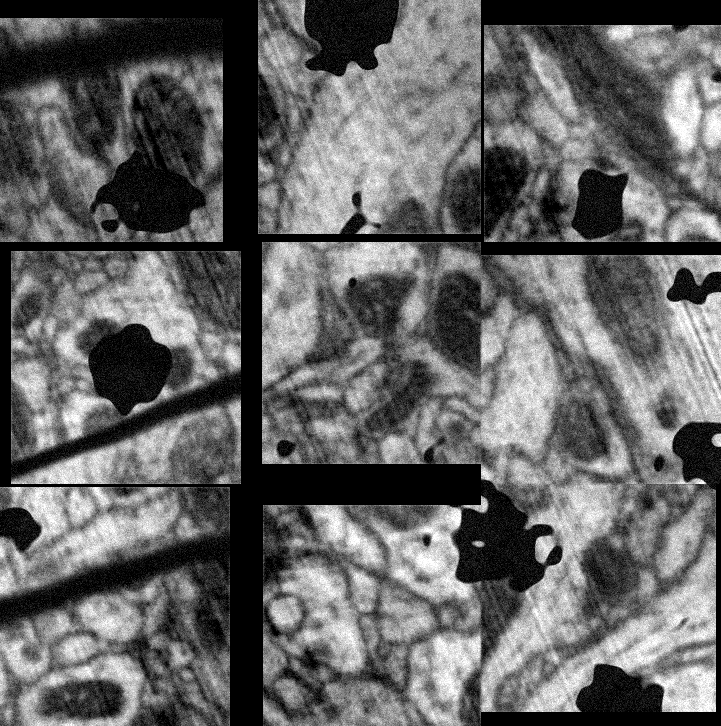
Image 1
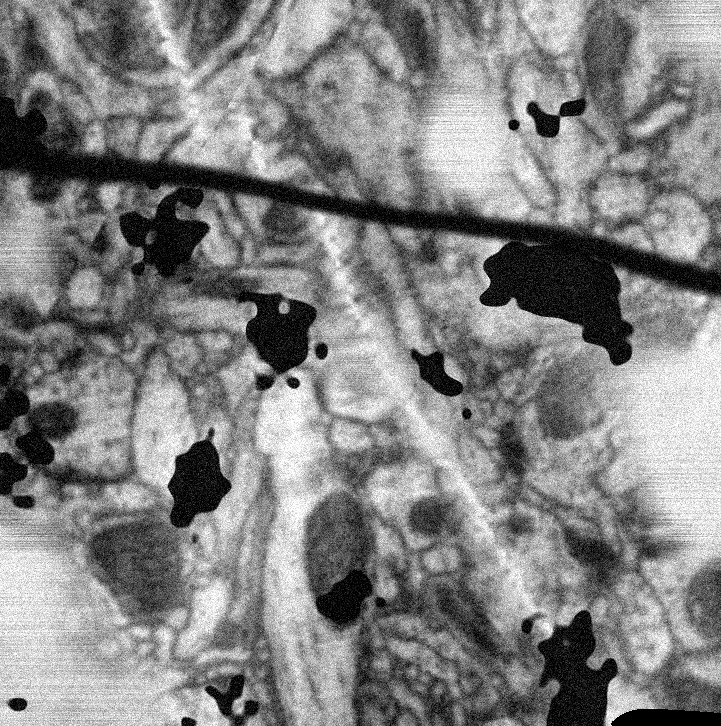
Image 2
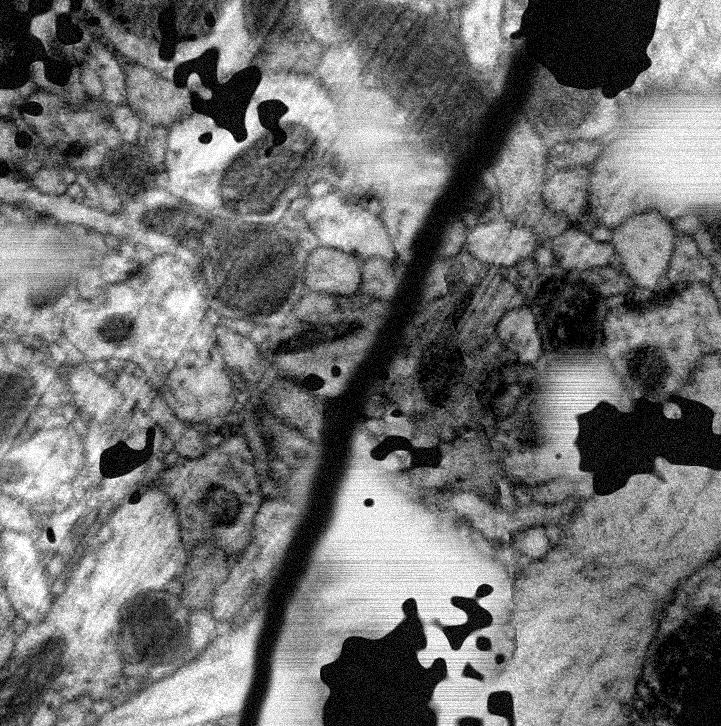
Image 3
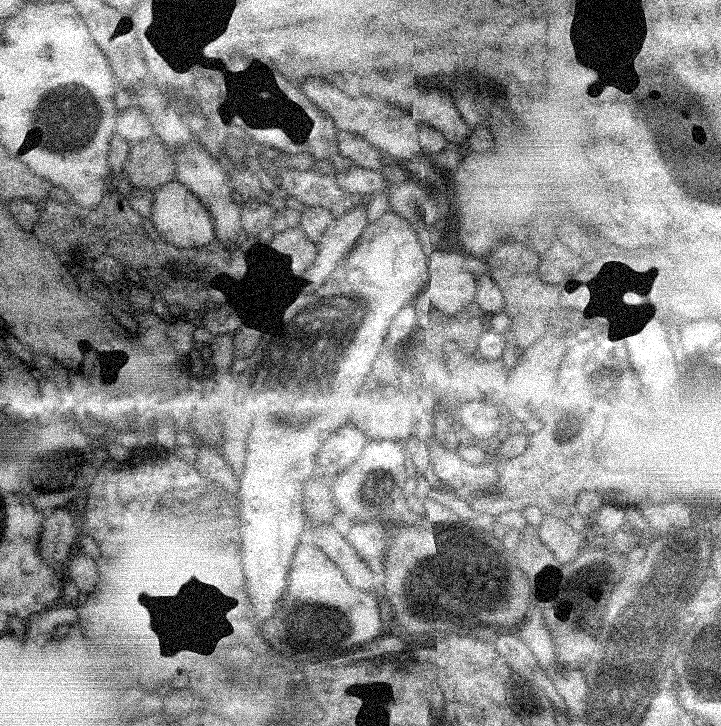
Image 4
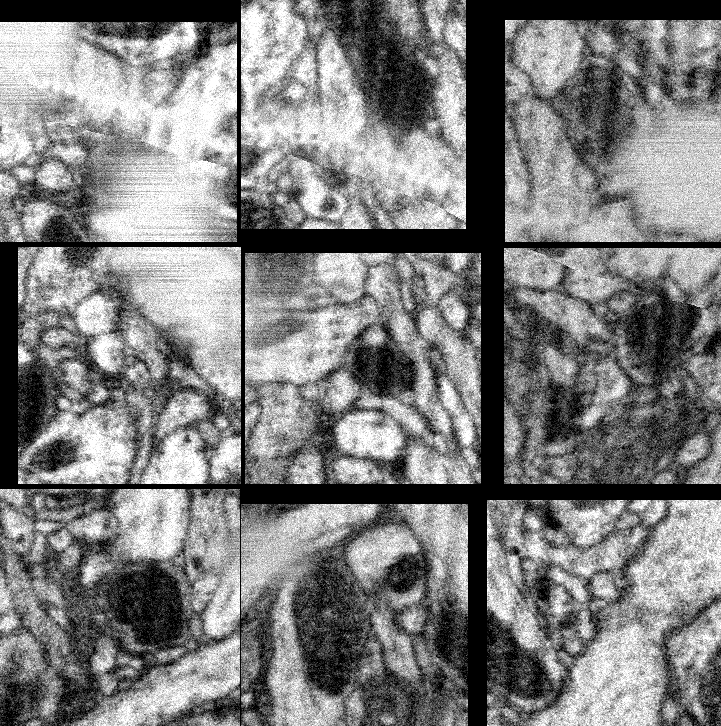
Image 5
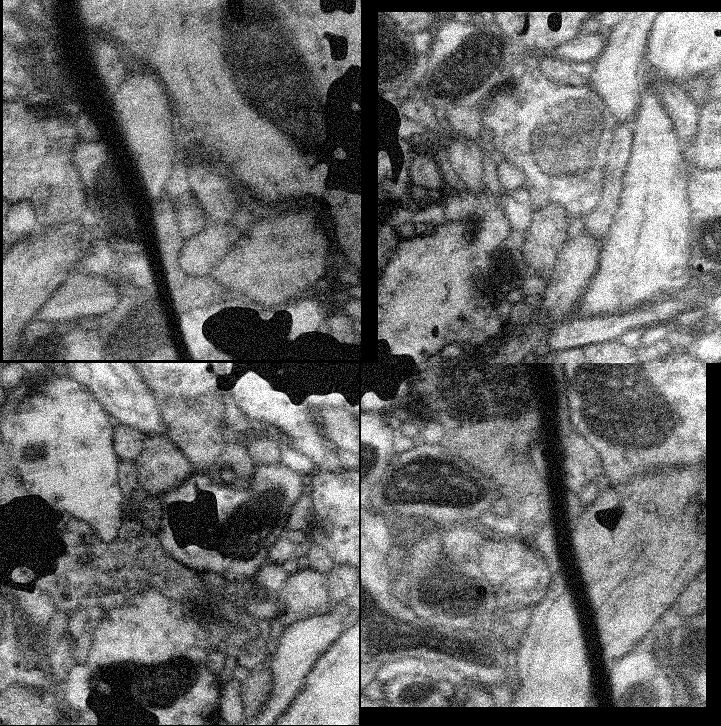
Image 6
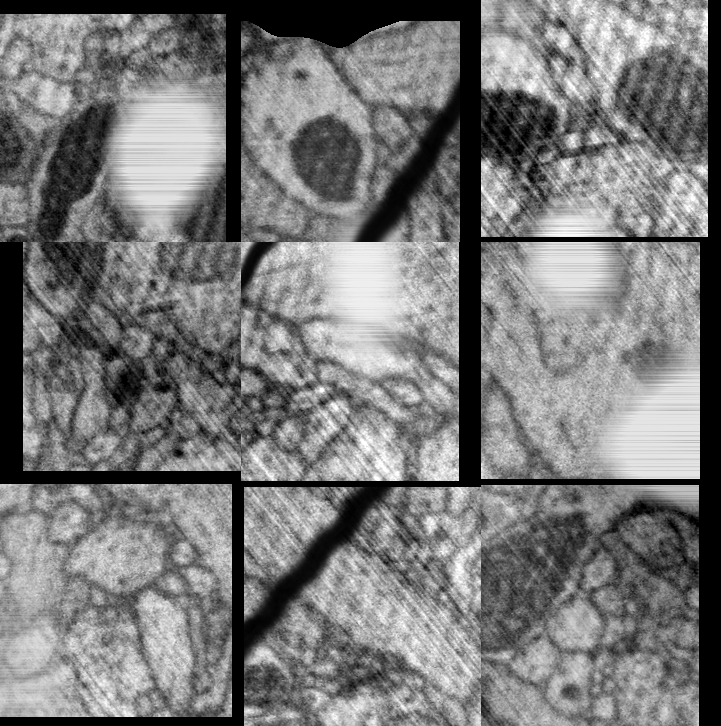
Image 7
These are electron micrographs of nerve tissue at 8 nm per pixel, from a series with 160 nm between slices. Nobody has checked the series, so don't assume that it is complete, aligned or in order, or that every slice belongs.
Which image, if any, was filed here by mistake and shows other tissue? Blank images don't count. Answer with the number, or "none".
none

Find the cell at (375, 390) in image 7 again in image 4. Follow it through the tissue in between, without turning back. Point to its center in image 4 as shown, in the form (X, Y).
(353, 147)

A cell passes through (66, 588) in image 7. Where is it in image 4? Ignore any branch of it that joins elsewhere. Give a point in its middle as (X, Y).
(534, 305)

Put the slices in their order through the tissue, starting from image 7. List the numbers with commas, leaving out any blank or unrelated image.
7, 4, 6, 1, 3, 5, 2

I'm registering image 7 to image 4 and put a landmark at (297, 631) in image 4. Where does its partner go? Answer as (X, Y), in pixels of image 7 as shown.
(507, 120)

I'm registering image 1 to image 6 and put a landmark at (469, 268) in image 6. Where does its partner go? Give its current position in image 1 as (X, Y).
(566, 580)

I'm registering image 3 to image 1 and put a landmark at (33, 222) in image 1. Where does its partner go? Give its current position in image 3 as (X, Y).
(499, 442)

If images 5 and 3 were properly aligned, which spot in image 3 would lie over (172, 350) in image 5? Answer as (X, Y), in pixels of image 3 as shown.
(150, 362)

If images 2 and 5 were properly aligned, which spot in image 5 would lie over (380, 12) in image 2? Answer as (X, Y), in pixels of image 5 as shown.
(338, 0)

